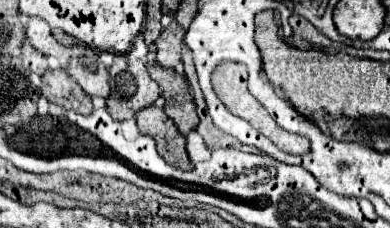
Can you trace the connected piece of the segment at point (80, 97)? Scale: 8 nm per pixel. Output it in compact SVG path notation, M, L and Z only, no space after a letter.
M47 70L43 74L41 94L49 98L49 102L63 106L67 110L75 110L79 114L91 114L93 104L89 94L85 94L79 84L65 70Z

